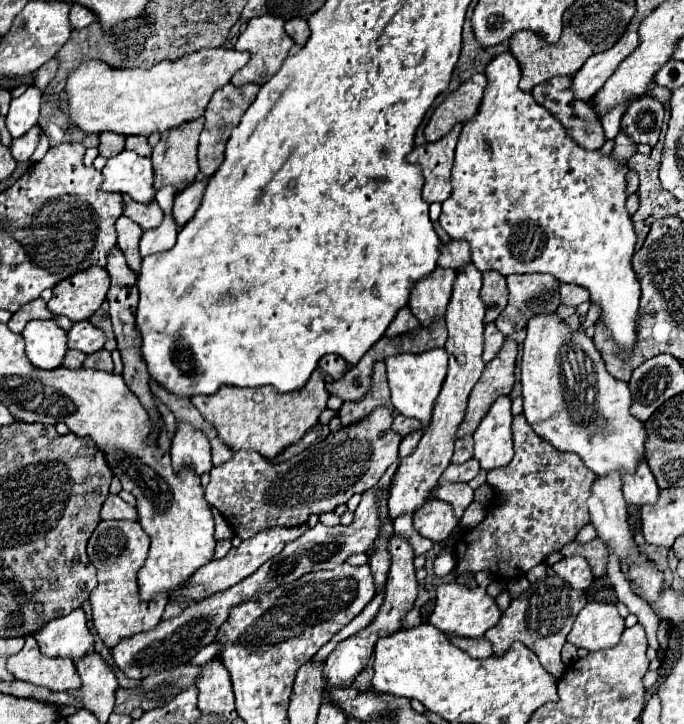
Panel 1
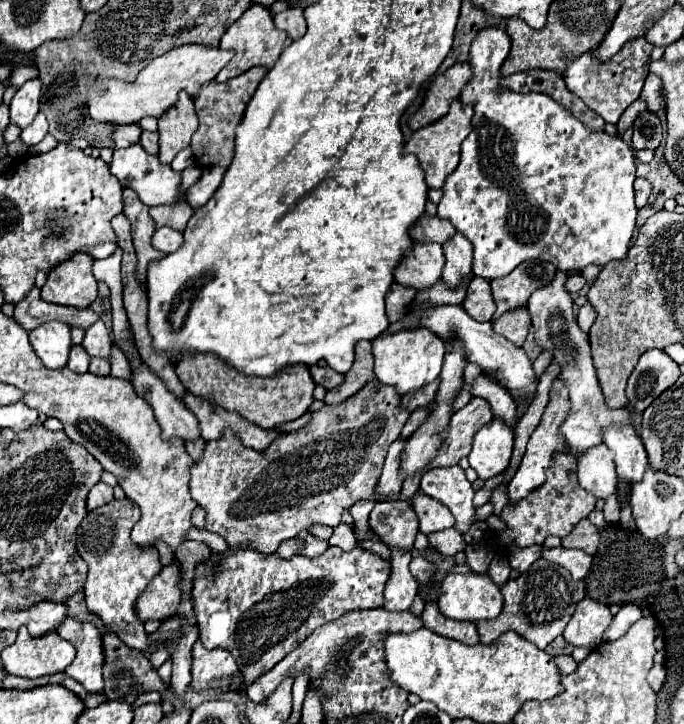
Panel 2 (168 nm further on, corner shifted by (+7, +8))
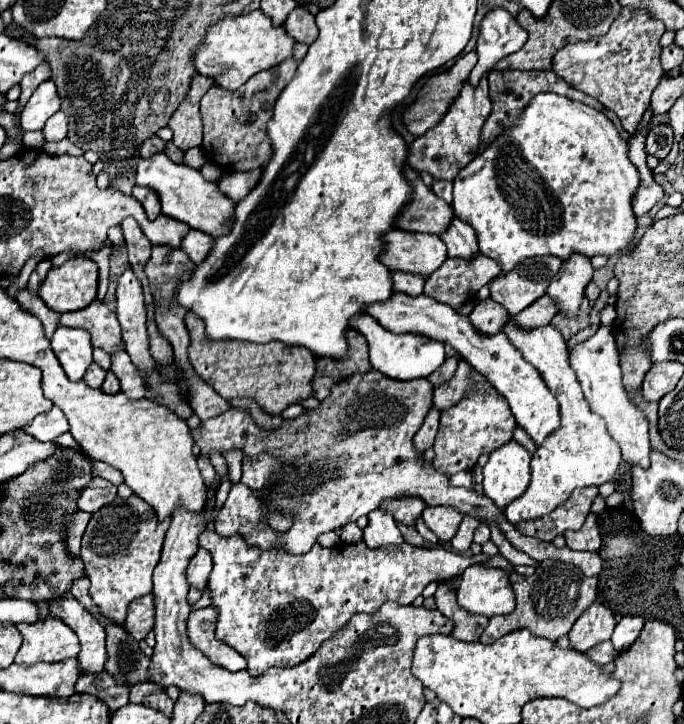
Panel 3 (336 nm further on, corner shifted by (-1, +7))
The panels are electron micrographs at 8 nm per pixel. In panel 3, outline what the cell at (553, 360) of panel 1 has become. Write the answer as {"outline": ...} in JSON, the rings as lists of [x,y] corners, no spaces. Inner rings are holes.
{"outline":[[[572,255],[562,263],[558,275],[550,281],[546,295],[556,303],[558,311],[564,313],[564,317],[572,319],[578,315],[580,303],[584,299],[584,287],[590,283],[592,273],[594,269],[590,259]]]}

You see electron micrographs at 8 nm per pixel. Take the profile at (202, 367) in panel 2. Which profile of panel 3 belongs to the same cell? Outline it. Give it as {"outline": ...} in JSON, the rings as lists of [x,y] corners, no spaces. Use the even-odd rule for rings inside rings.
{"outline":[[[186,315],[186,327],[190,333],[190,347],[188,347],[190,363],[194,365],[196,373],[206,383],[210,383],[216,389],[216,393],[222,395],[224,399],[248,397],[254,403],[258,403],[262,411],[266,411],[268,415],[280,415],[286,407],[314,395],[310,379],[316,373],[316,357],[308,355],[308,351],[304,351],[302,347],[284,347],[282,343],[268,343],[264,347],[256,343],[208,343],[208,339],[204,339],[204,323],[200,323],[196,315]]]}

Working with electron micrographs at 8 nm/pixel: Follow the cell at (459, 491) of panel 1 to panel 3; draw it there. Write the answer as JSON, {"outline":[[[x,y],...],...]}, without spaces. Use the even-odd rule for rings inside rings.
{"outline":[[[460,471],[460,473],[452,475],[452,477],[450,477],[450,485],[454,485],[454,487],[464,487],[464,489],[472,489],[472,487],[474,487],[474,481],[472,481],[470,471]]]}

